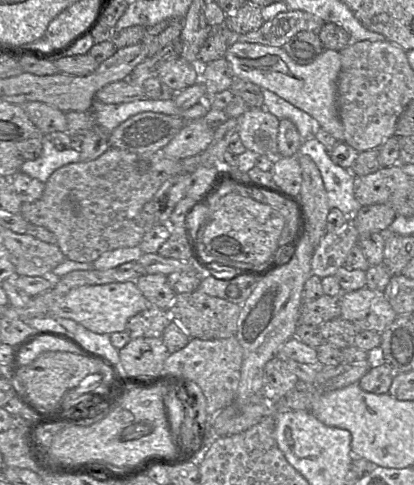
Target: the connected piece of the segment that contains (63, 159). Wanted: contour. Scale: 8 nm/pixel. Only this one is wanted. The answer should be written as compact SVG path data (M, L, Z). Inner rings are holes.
M44 135L42 153L35 159L22 164L20 171L46 183L50 175L58 168L80 161L80 152L74 149L58 150Z

